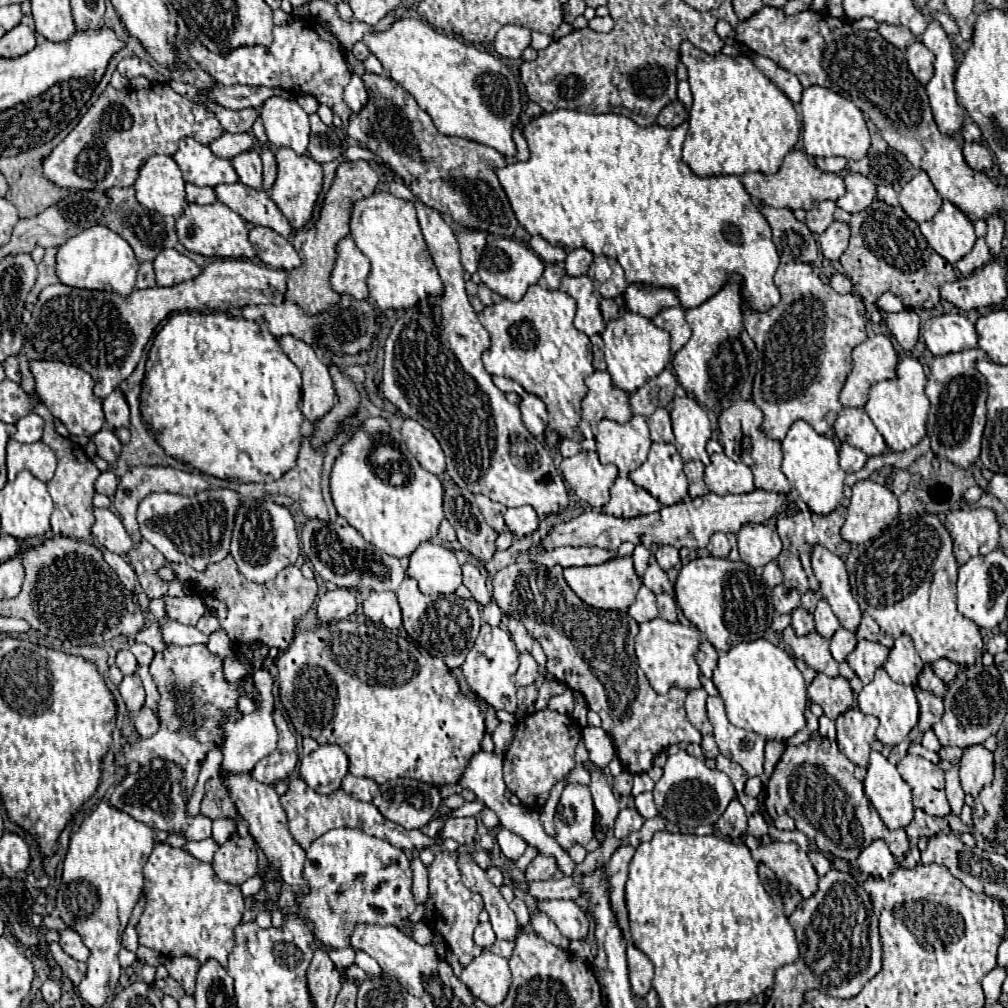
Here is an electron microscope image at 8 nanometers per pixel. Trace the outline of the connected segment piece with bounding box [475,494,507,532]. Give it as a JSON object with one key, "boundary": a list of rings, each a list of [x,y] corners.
{"boundary":[[[477,494],[477,496],[475,496],[475,500],[477,500],[477,506],[481,508],[481,514],[483,514],[485,522],[487,522],[493,530],[503,532],[503,530],[505,530],[503,514],[505,514],[505,510],[507,510],[507,508],[505,508],[503,504],[499,504],[499,502],[489,500],[489,498],[487,498],[487,496],[483,496],[483,494]]]}

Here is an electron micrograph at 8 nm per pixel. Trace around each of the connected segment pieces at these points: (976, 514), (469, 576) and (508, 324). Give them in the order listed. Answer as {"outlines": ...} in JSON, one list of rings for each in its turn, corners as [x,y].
{"outlines":[[[[991,508],[953,510],[945,518],[945,528],[953,538],[957,564],[965,564],[977,554],[989,554],[999,546],[999,522]]],[[[465,562],[465,564],[463,564],[463,584],[471,590],[473,598],[475,598],[481,606],[485,606],[485,604],[491,602],[491,596],[489,596],[487,588],[485,588],[485,576],[483,576],[481,570],[479,570],[475,564],[471,564],[471,562]]],[[[539,284],[529,286],[527,294],[519,302],[511,302],[503,298],[497,304],[485,306],[483,312],[479,314],[479,322],[485,326],[485,330],[491,336],[491,350],[483,354],[487,372],[491,376],[503,376],[503,378],[515,380],[529,394],[539,396],[545,402],[547,412],[549,412],[549,428],[559,436],[559,440],[581,442],[583,440],[581,430],[579,430],[581,402],[587,394],[587,386],[583,380],[595,370],[591,366],[593,354],[591,354],[589,338],[573,326],[573,318],[575,318],[573,298],[569,298],[569,294],[561,290],[545,290]]]]}

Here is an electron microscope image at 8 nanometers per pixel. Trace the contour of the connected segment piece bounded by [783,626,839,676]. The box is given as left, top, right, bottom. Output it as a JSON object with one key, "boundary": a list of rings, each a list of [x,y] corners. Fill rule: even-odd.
{"boundary":[[[791,626],[783,630],[783,640],[795,654],[795,658],[805,660],[813,670],[823,672],[827,676],[839,676],[839,668],[835,658],[829,652],[829,640],[819,632],[811,632],[807,636],[797,636]]]}

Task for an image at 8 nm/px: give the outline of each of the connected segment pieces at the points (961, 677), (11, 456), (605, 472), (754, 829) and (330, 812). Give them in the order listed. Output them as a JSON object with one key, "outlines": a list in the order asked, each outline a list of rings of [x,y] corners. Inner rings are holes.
{"outlines":[[[[973,664],[963,668],[961,674],[957,674],[957,678],[949,684],[943,702],[945,702],[945,714],[941,722],[933,726],[933,732],[939,738],[941,746],[969,748],[973,744],[983,744],[989,736],[997,732],[997,726],[1003,722],[1007,714],[1005,686],[995,666]]],[[[9,440],[7,444],[7,472],[9,478],[15,478],[17,472],[29,470],[33,476],[37,476],[41,482],[49,482],[53,478],[57,466],[57,458],[49,446],[43,442],[33,444],[21,444],[17,440]]],[[[579,452],[571,458],[563,458],[559,468],[569,488],[581,500],[589,502],[597,510],[609,502],[609,488],[619,474],[617,466],[603,466],[595,452]]],[[[754,813],[748,818],[747,832],[757,837],[768,835],[768,824],[761,813]]],[[[295,778],[289,782],[289,790],[285,796],[281,796],[281,804],[287,812],[287,820],[289,820],[289,832],[293,834],[293,838],[299,842],[301,848],[309,848],[313,844],[313,840],[317,840],[321,834],[335,830],[335,828],[359,828],[375,838],[381,838],[385,842],[389,842],[395,848],[401,850],[421,850],[421,848],[429,848],[435,844],[433,838],[421,834],[421,830],[405,830],[403,826],[397,826],[395,822],[389,822],[371,802],[361,802],[351,798],[349,794],[345,794],[345,790],[335,790],[331,794],[319,794],[315,790],[311,790],[301,778]]]]}

